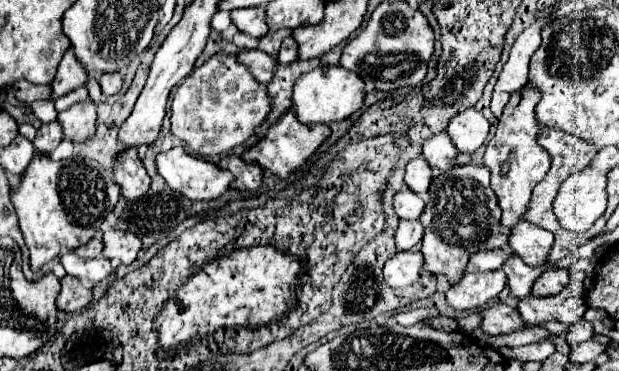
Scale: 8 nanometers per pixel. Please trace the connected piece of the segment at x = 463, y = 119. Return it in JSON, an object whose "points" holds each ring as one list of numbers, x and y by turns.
{"points":[[468,108,456,114,454,120,450,120,446,132,450,134,452,144,458,148,458,152,474,154,486,140,488,130,490,130,488,120,474,108]]}

